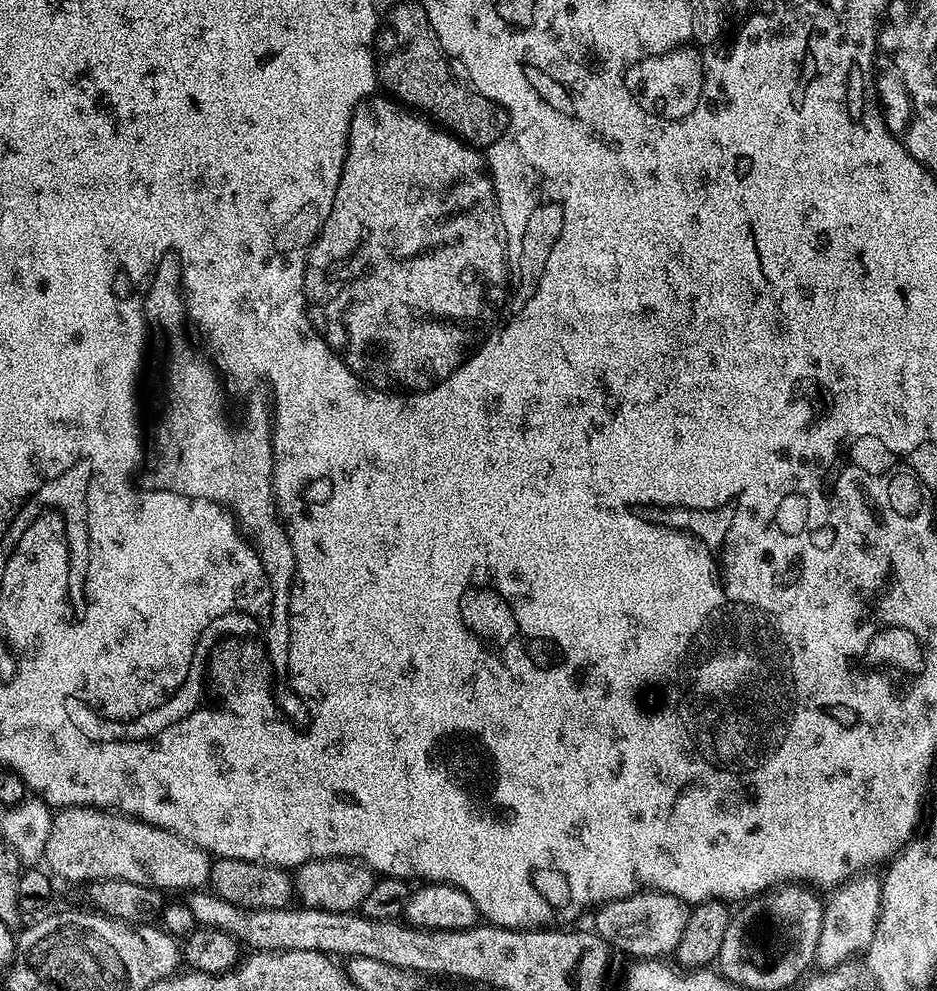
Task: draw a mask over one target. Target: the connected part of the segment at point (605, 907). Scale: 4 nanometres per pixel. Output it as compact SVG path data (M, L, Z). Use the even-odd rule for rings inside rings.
M641 890L633 896L599 905L594 912L594 931L608 943L609 949L616 951L617 948L628 956L642 960L668 958L675 953L678 942L682 942L689 911L689 905L676 896L655 890Z

